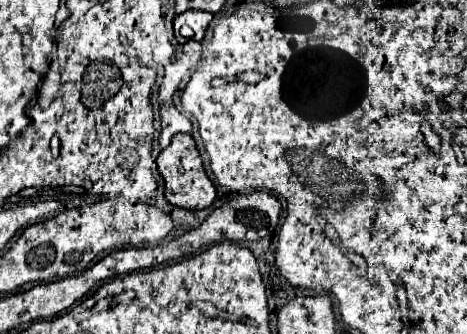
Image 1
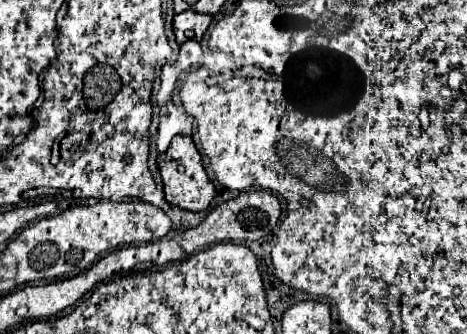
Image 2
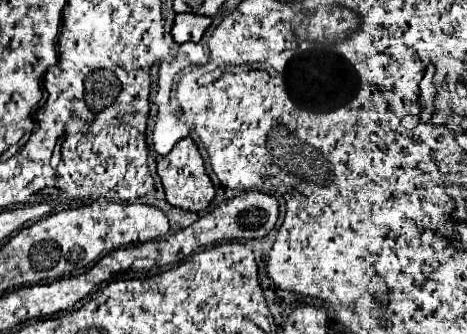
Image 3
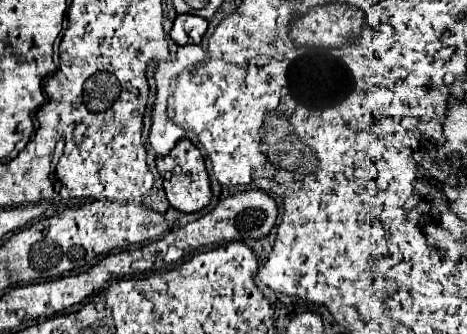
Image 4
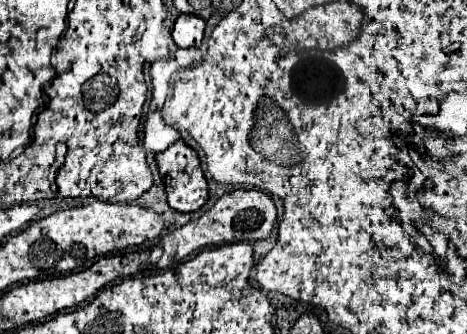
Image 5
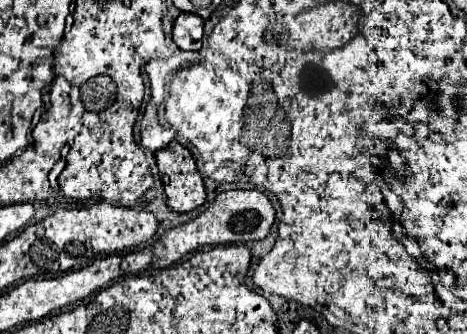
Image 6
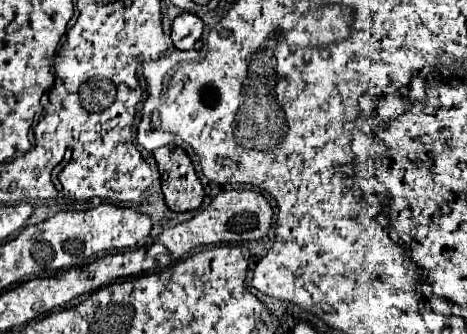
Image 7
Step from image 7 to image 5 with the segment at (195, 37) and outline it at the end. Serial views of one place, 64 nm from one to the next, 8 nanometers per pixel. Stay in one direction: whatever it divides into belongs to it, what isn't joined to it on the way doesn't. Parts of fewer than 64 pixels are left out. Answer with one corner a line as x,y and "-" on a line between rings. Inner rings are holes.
180,14
176,18
174,30
172,30
172,40
180,48
190,48
190,46
198,48
202,38
204,38
204,28
206,28
206,22
200,16

